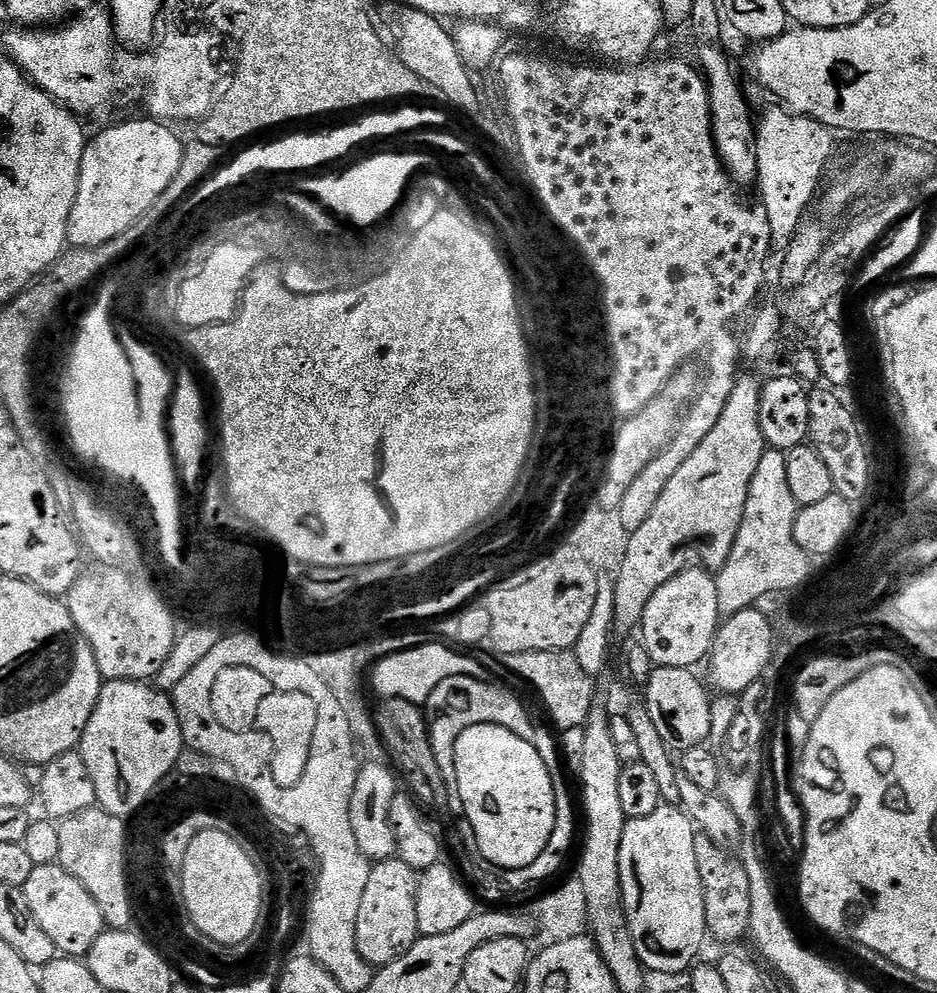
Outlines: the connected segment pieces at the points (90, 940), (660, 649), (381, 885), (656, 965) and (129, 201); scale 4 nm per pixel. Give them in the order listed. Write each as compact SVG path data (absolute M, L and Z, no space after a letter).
M59 863L37 864L30 878L26 878L22 891L38 926L46 930L57 953L68 958L87 957L96 939L106 930L106 925L98 902L94 902L86 886L82 886L82 882L61 868Z
M688 568L655 591L646 604L640 623L641 643L653 665L663 668L691 668L711 653L716 631L722 622L718 610L715 577L702 568Z
M398 858L377 861L362 894L355 926L355 945L374 968L394 961L419 939L417 930L417 882L419 875Z
M662 806L654 810L654 814L646 814L646 818L628 820L622 834L622 846L618 850L618 870L620 871L620 885L622 886L622 898L626 910L626 922L630 926L630 938L634 938L634 950L638 950L638 958L644 964L649 973L661 972L664 976L676 976L679 972L687 973L697 963L696 955L700 952L704 940L708 936L708 928L704 924L704 891L702 890L702 878L698 874L698 858L694 858L694 842L698 835L698 829L691 818L684 813L679 806Z
M155 118L148 120L128 120L125 124L116 124L96 137L89 139L86 151L82 154L82 170L78 178L78 194L70 210L68 223L68 244L74 248L93 248L99 244L118 238L130 230L150 211L154 202L174 182L178 166L182 166L185 145L171 132L167 123Z

